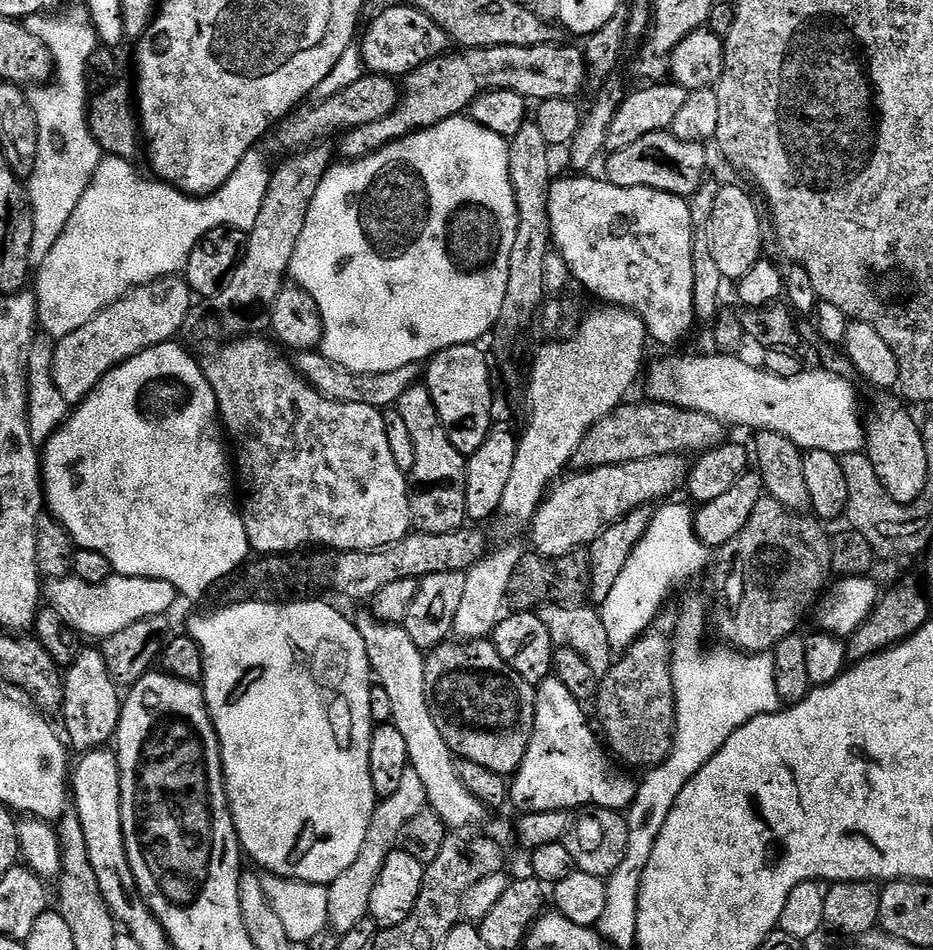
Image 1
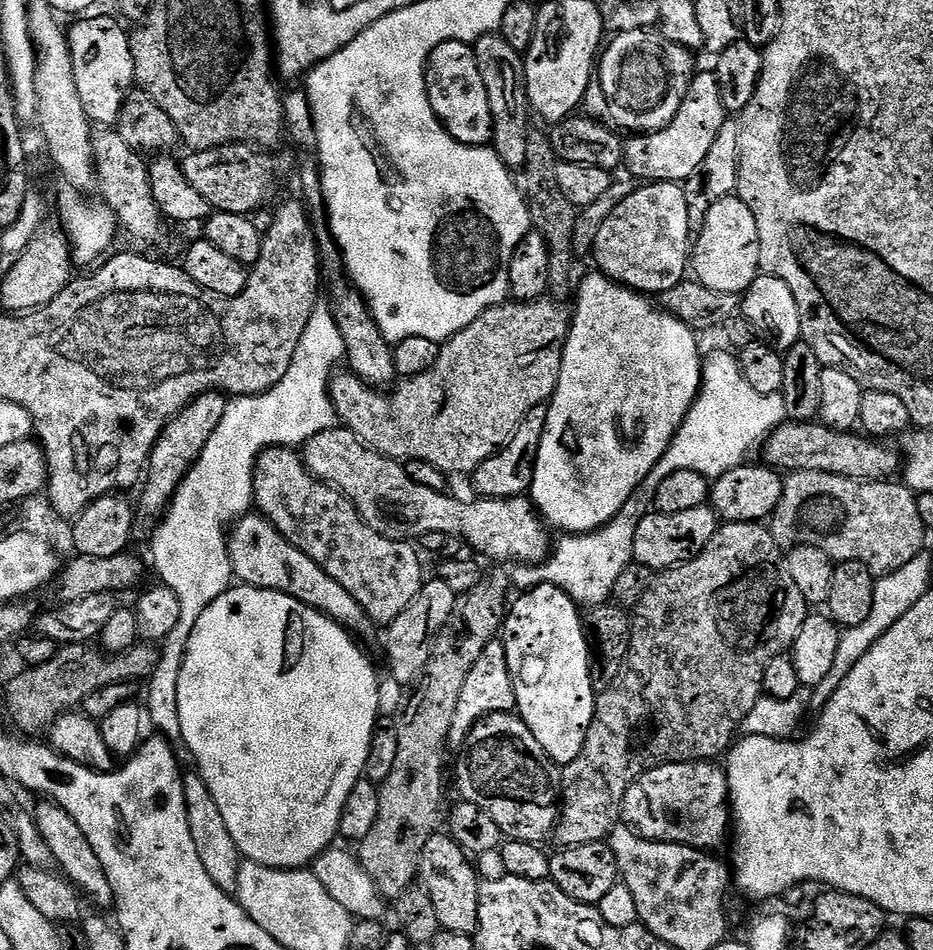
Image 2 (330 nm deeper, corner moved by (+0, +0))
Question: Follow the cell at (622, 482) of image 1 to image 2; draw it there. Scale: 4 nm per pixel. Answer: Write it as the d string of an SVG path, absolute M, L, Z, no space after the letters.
M346 426L327 428L314 434L302 445L302 455L305 466L311 470L313 476L340 491L356 507L366 526L386 538L416 542L428 532L443 532L445 537L463 537L469 549L477 548L484 556L493 556L496 560L516 560L512 562L519 562L524 566L543 561L549 555L549 529L527 495L511 496L505 500L472 498L469 504L463 504L462 501L448 496L447 491L439 492L430 490L430 486L418 486L418 482L414 482L414 478L406 474L401 461L391 460L381 452L375 452Z

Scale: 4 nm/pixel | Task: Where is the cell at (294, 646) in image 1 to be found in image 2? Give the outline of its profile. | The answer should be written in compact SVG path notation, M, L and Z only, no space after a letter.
M233 586L214 602L210 602L206 610L202 610L188 645L184 647L182 674L178 674L178 718L182 722L182 744L188 747L189 754L196 759L195 771L199 772L206 786L210 786L210 794L214 794L214 802L218 802L218 811L226 821L230 838L234 838L245 861L267 868L300 870L315 862L327 848L333 847L335 840L332 839L340 836L346 798L350 798L350 790L354 790L354 786L364 776L376 721L382 715L376 668L355 643L359 644L352 633L334 623L323 612L286 594L265 588Z

